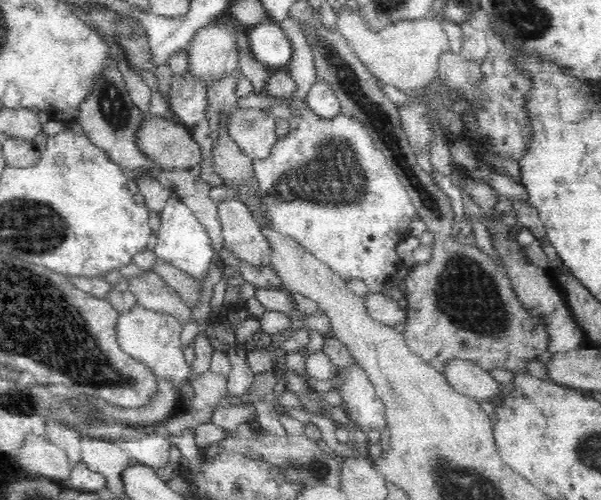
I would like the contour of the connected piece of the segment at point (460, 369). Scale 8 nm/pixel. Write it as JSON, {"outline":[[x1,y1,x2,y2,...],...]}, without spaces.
{"outline":[[464,359,447,360,444,365,446,368,442,373,456,392,471,396,478,402,486,400,492,403,501,394,501,384,481,366]]}

